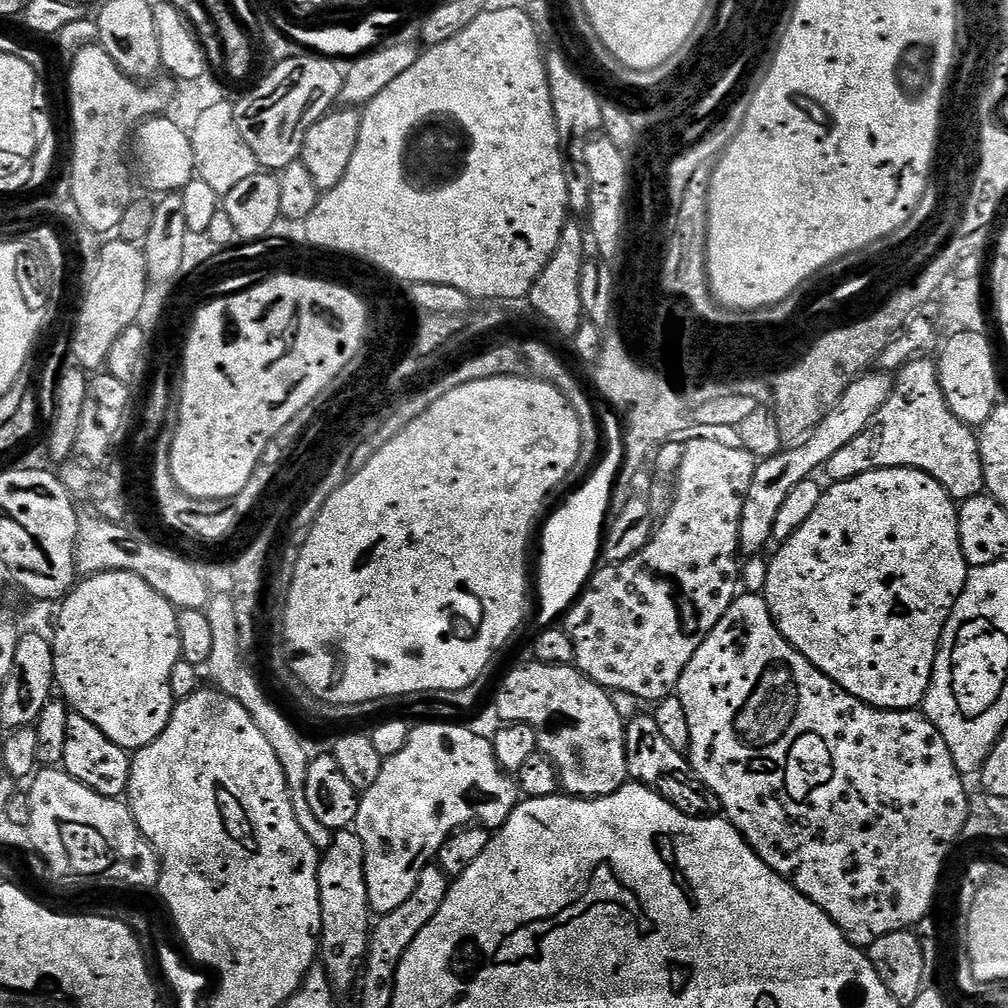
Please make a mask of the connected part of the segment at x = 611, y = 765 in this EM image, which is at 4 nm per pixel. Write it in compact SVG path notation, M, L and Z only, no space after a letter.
M529 662L521 668L516 668L504 681L500 684L500 689L496 692L496 700L494 706L498 710L501 721L504 724L525 724L530 726L538 733L538 748L543 755L547 756L548 761L556 768L556 775L560 778L560 788L569 796L580 796L584 800L597 800L603 796L609 796L619 790L622 785L629 783L630 777L628 767L626 766L626 738L624 730L626 722L618 714L618 710L614 710L614 702L611 695L605 689L600 688L588 676L583 676L580 669L575 666L550 666L549 664L538 664Z

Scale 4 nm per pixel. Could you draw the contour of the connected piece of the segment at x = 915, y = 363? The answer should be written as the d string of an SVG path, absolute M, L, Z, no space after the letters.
M928 358L911 360L907 366L895 373L892 393L890 398L886 398L886 406L882 406L882 410L874 414L874 418L858 438L851 440L845 448L838 450L838 454L834 454L834 458L828 460L826 473L828 472L829 481L835 482L849 480L879 468L913 468L930 474L930 478L939 482L957 502L969 500L985 491L977 433L969 425L961 422L950 410L942 394L937 365L933 361L931 364Z

